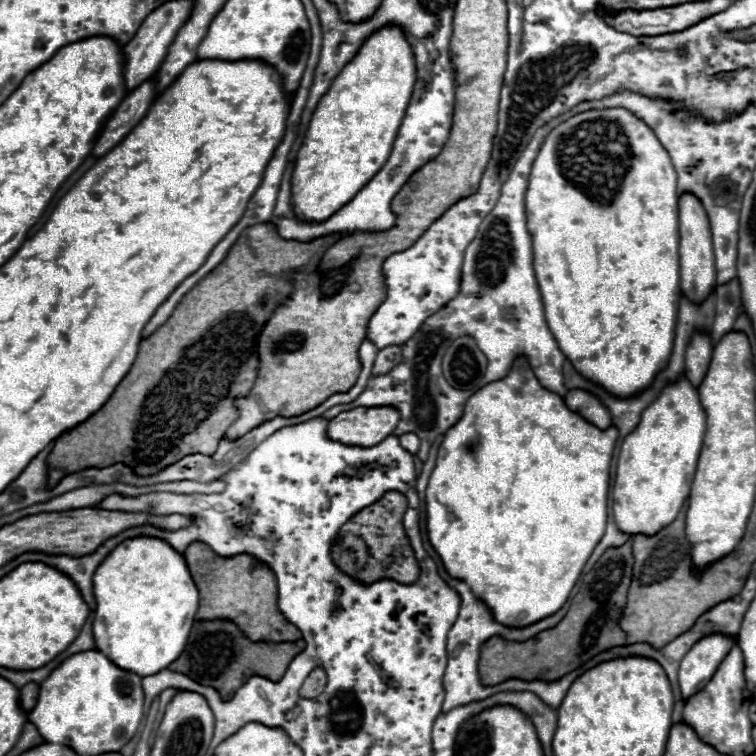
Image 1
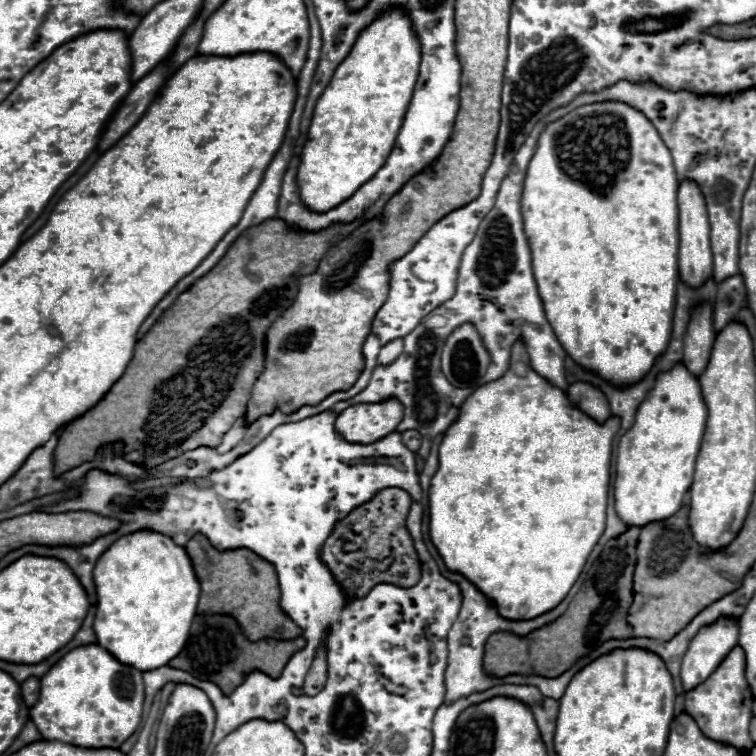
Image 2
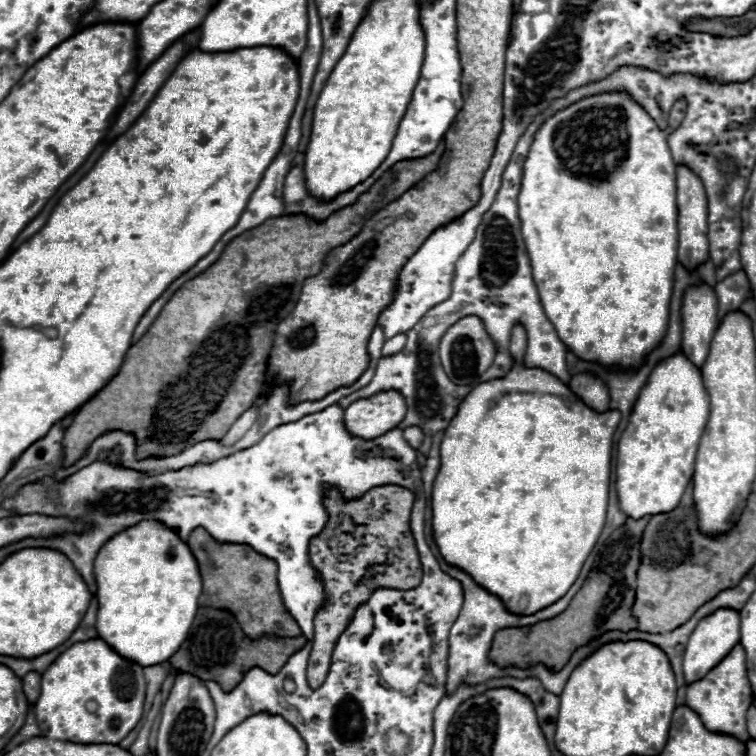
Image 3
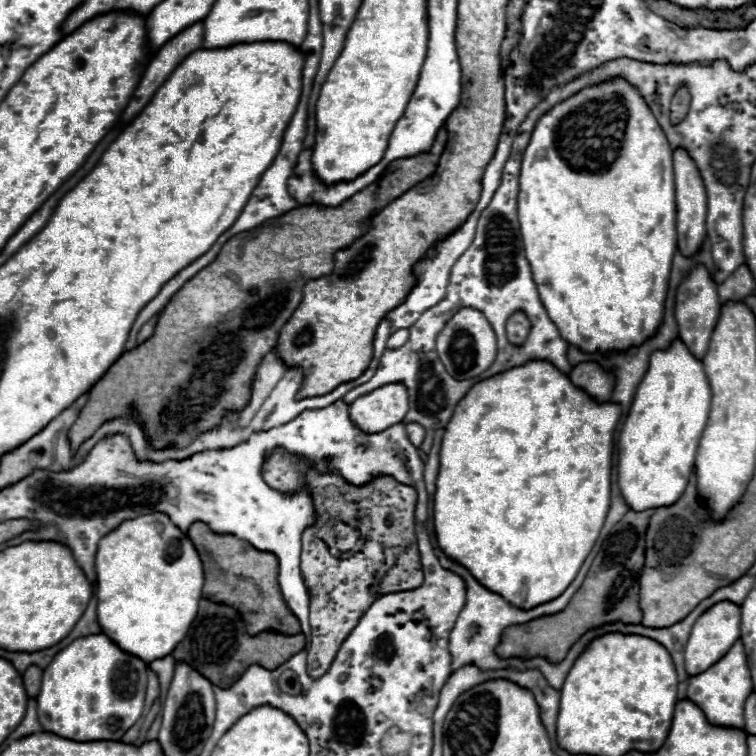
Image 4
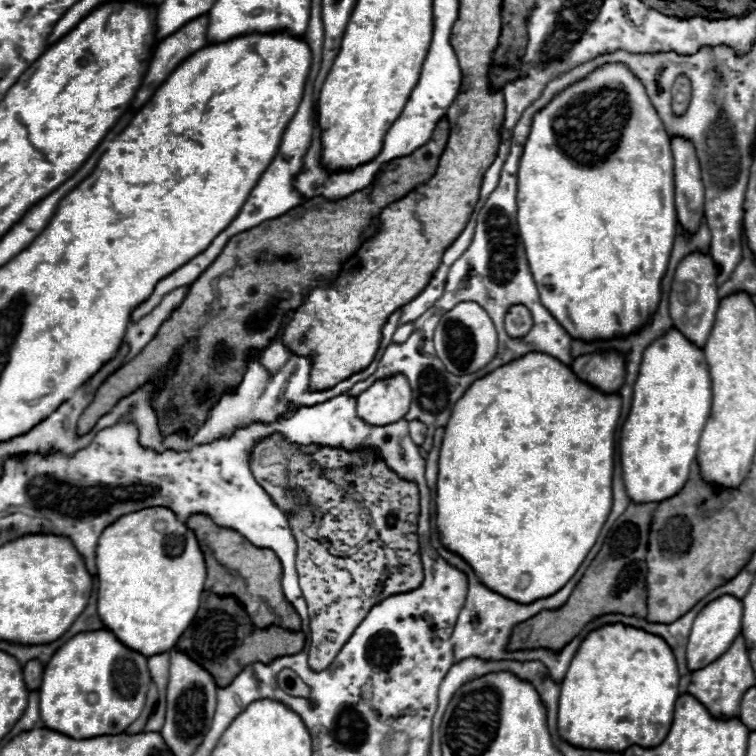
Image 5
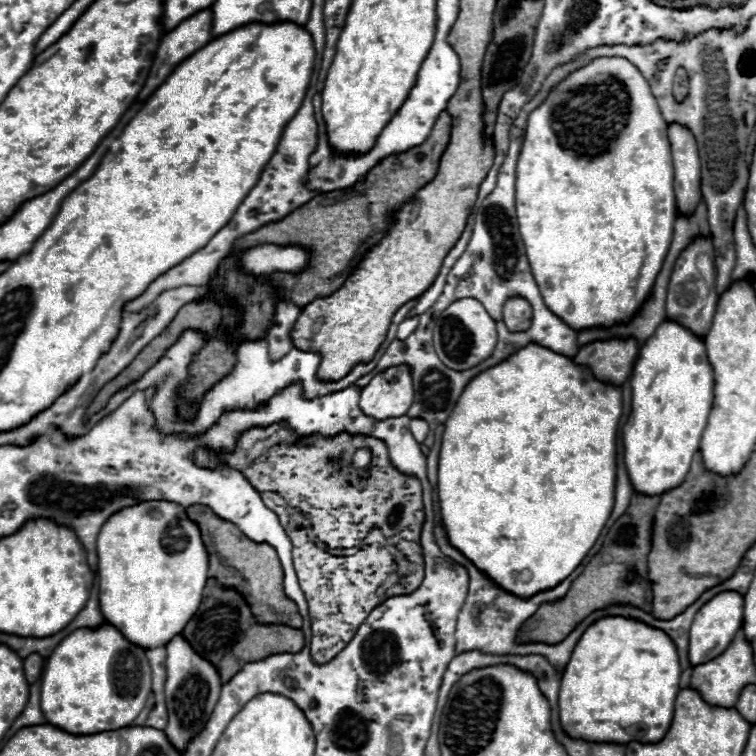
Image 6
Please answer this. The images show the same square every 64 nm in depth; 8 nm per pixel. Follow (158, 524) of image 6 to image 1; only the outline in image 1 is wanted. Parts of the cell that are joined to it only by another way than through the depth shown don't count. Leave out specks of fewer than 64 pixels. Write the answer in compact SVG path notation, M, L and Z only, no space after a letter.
M136 536L120 542L94 572L94 596L96 650L112 658L116 666L128 668L138 676L148 676L168 668L168 664L172 664L180 652L184 652L184 644L188 642L188 634L198 610L198 588L190 576L184 556L176 552L166 540Z

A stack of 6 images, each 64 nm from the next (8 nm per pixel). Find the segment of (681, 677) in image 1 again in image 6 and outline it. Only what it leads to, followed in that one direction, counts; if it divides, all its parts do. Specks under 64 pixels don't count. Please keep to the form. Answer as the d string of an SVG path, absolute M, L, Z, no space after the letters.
M720 592L712 600L708 600L708 604L704 604L700 612L696 612L690 628L690 646L688 646L690 664L698 666L720 656L740 630L742 614L744 614L744 596L740 596L738 592Z

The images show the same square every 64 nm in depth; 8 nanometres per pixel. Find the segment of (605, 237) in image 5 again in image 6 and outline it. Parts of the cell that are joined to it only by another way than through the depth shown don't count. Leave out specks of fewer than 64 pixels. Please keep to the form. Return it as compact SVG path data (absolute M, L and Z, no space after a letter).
M620 56L594 58L588 66L574 70L528 114L516 166L516 216L540 294L570 328L626 322L652 290L676 220L666 128L650 84L632 62Z

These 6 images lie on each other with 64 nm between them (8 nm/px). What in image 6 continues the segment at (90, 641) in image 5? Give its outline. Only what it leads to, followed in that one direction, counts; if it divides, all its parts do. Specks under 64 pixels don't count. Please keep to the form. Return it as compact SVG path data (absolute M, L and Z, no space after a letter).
M102 624L98 628L74 630L54 648L43 668L40 688L40 706L48 724L54 724L70 734L98 734L134 722L134 718L142 712L150 696L152 668L146 658L146 652L140 646L132 644L130 640L124 640L122 632L112 624Z

